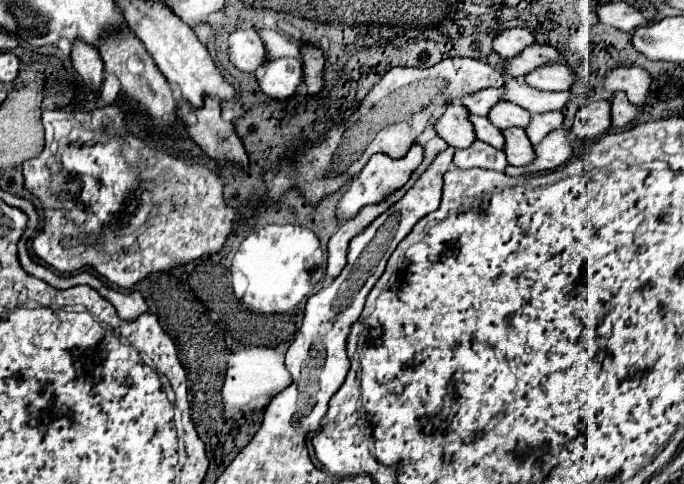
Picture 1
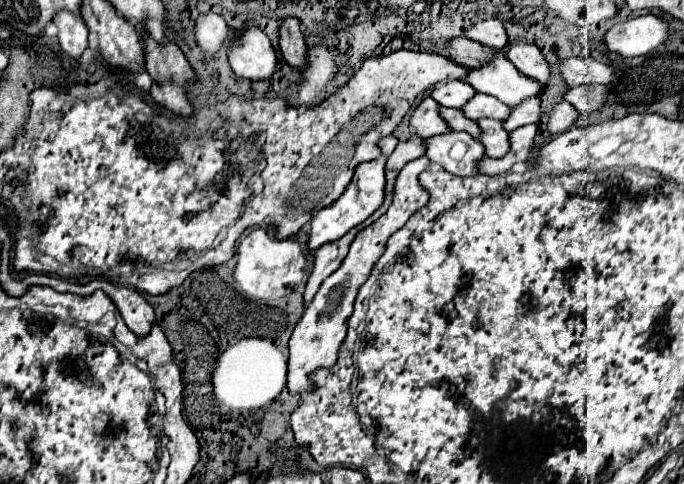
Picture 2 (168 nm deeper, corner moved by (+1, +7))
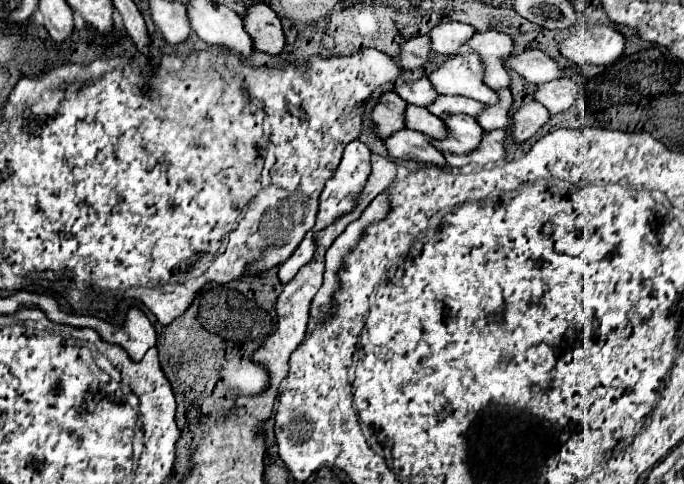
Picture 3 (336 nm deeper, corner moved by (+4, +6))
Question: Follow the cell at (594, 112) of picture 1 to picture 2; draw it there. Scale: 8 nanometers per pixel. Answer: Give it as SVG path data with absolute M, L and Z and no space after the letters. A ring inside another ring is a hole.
M566 101L556 103L550 117L548 117L548 133L558 135L558 133L566 131L576 121L576 117L578 117L578 113Z

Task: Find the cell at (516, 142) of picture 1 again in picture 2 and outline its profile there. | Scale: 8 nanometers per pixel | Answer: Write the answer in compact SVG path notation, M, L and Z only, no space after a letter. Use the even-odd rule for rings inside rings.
M476 119L482 135L480 143L484 145L484 155L486 157L502 157L506 153L506 147L510 145L506 141L506 131L502 131L502 121L496 119Z

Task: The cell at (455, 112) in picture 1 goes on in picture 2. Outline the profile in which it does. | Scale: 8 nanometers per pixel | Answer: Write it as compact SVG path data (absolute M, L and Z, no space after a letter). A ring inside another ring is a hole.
M424 95L420 99L420 103L414 107L412 117L410 117L410 127L414 127L416 135L426 139L430 135L442 135L446 131L450 131L446 127L446 123L442 123L442 119L438 119L438 103L434 103L434 99L430 99L430 95Z

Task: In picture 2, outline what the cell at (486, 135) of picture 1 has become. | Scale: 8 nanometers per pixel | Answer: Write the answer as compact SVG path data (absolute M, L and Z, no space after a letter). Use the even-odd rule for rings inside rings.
M440 107L438 113L440 113L440 117L446 121L446 125L448 125L452 131L466 131L466 133L470 133L474 139L478 139L478 135L480 135L478 125L476 125L472 119L462 119L462 111L460 111L460 109Z

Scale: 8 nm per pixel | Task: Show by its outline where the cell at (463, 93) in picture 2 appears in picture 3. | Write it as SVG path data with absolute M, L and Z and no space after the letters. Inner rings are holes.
M421 78L411 84L401 84L395 88L395 92L403 100L407 100L409 104L415 104L415 106L427 106L427 104L431 104L431 100L435 100L435 96L441 96L439 92L435 92L435 88L431 88L431 82L427 78Z

